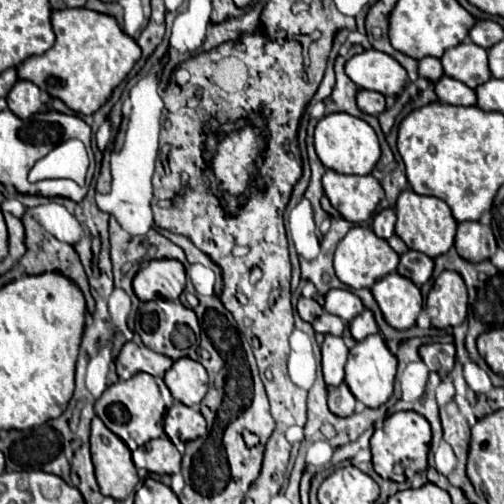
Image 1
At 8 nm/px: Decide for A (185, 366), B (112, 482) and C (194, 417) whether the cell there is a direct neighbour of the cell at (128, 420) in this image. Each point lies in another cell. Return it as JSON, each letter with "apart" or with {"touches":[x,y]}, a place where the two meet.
{"A":{"touches":[168,389]},"B":{"touches":[110,430]},"C":{"touches":[165,416]}}

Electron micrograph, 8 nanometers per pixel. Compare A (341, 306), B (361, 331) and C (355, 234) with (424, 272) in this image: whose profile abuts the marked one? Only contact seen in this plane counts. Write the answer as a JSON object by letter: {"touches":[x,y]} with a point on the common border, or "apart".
{"A":"apart","B":"apart","C":{"touches":[398,263]}}

